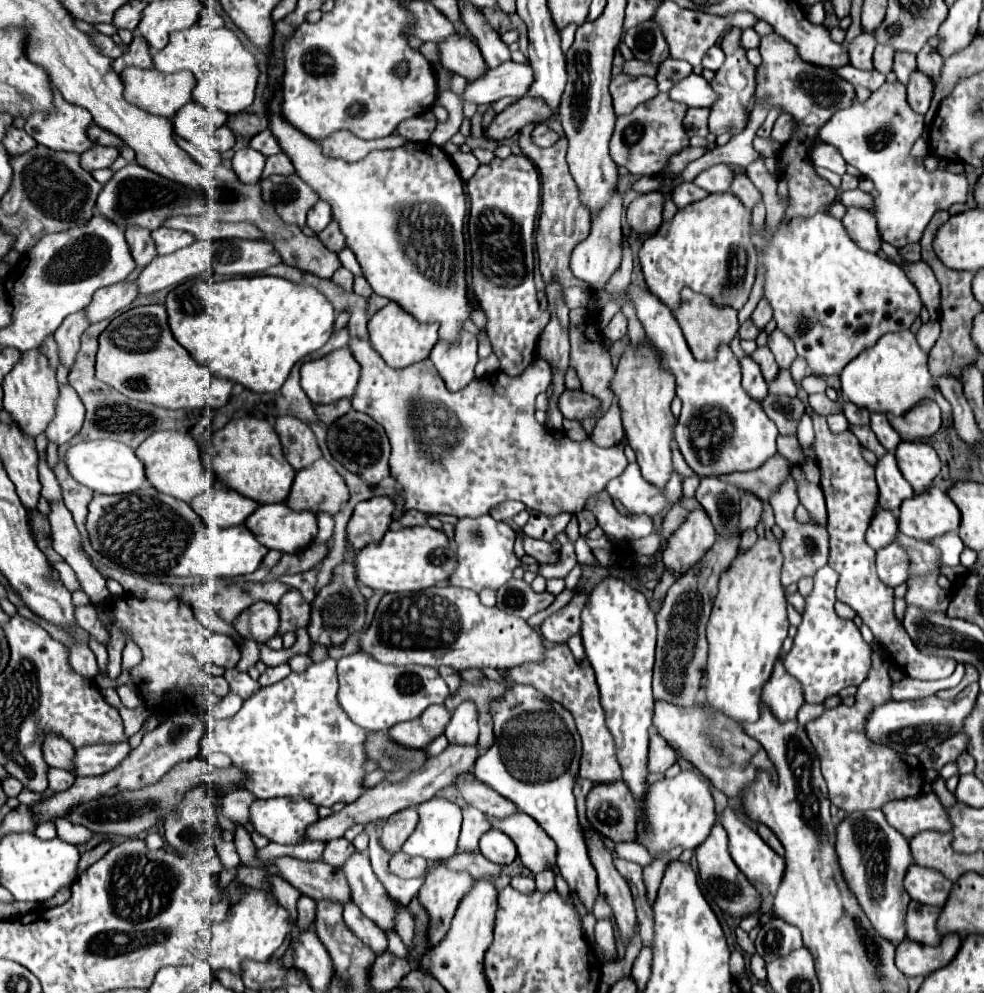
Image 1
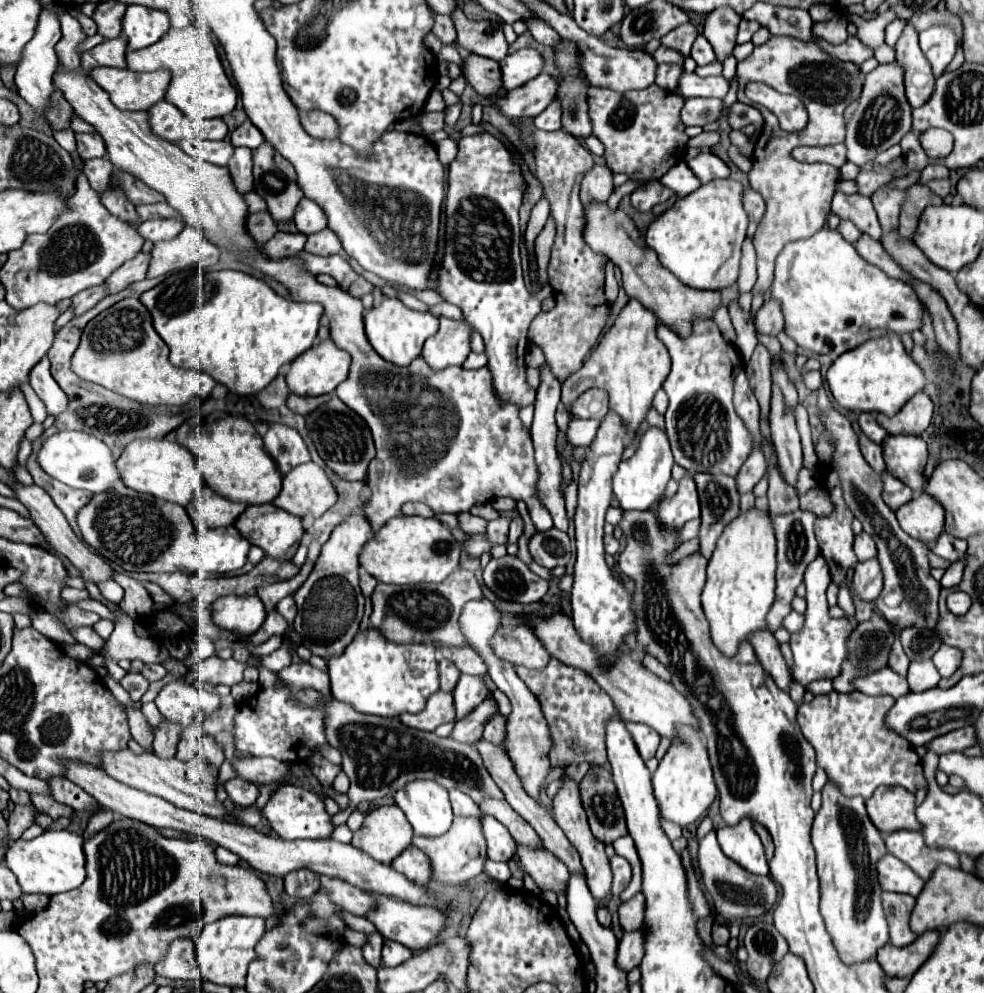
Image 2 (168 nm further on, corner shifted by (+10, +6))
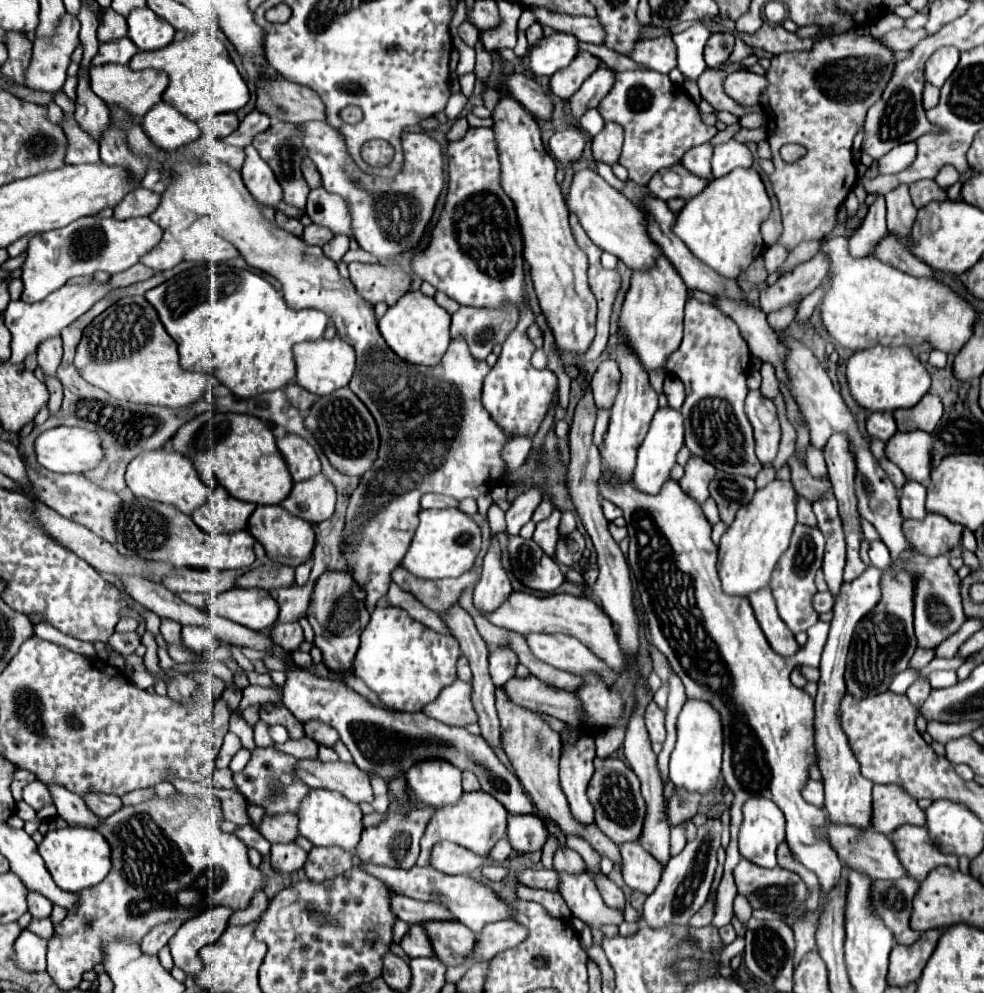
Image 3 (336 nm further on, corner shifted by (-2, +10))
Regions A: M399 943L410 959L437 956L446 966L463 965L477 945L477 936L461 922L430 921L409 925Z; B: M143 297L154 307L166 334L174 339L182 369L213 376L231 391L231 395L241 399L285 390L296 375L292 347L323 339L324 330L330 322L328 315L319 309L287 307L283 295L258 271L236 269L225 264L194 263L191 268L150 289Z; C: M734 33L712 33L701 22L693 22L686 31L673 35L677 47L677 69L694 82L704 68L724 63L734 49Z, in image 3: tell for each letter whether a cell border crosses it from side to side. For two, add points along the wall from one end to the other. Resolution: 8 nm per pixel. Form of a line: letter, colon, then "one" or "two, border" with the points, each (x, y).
A: two, border (423, 924), (429, 940), (435, 955)
B: one
C: two, border (710, 34), (705, 41), (702, 52), (703, 61), (706, 65)

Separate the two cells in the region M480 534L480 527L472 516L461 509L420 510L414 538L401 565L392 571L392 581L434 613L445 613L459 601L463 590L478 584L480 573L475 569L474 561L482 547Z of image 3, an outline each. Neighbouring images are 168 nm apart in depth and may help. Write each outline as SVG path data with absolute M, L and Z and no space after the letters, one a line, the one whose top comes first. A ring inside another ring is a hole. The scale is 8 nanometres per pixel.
M458 508L426 509L419 512L418 527L414 532L402 567L422 579L455 578L475 568L482 547L480 527L472 516Z
M399 565L392 571L392 581L412 593L428 609L443 614L456 604L463 590L478 584L480 573L475 568L455 578L422 579Z

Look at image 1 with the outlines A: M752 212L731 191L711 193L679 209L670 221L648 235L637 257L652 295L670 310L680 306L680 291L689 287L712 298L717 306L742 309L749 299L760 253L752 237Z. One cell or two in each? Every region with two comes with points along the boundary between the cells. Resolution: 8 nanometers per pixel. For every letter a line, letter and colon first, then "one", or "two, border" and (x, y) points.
A: one

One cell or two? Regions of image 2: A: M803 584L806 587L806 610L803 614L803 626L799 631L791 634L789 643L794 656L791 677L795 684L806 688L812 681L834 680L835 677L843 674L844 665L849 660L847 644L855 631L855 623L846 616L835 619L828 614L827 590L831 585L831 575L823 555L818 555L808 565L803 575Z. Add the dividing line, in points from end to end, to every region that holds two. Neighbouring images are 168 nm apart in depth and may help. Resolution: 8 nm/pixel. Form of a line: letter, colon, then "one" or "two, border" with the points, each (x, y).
A: one

